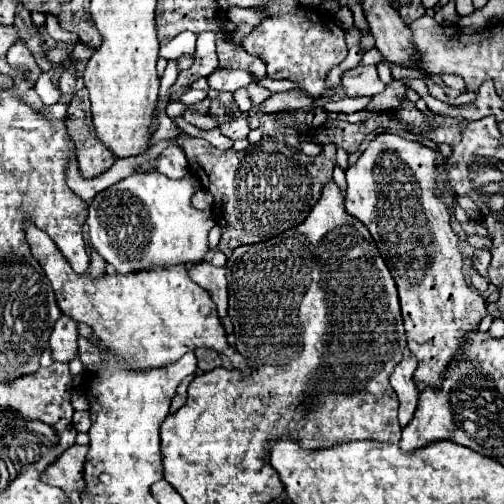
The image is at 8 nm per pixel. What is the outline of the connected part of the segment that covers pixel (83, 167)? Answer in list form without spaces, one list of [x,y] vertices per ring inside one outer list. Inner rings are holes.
[[[78,90],[72,96],[72,102],[68,104],[68,116],[66,116],[66,126],[68,126],[68,134],[72,136],[74,144],[76,144],[76,156],[80,162],[80,174],[84,178],[94,178],[102,172],[106,172],[108,168],[112,168],[112,164],[116,162],[114,156],[100,144],[94,126],[92,126],[92,116],[90,116],[90,100],[88,100],[88,92],[86,96],[82,96],[86,92]]]

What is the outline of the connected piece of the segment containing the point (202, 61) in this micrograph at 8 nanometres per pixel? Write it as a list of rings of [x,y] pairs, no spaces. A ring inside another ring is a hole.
[[[204,32],[198,36],[198,46],[196,46],[196,60],[190,69],[179,72],[176,88],[188,86],[190,78],[196,81],[199,78],[208,77],[211,72],[218,68],[218,56],[216,56],[216,34]]]

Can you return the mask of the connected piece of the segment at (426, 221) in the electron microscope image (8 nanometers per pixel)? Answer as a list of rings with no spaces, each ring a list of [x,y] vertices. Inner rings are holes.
[[[378,134],[362,152],[358,162],[346,170],[346,210],[368,228],[380,256],[394,276],[402,304],[408,348],[418,360],[414,382],[420,392],[424,388],[440,388],[442,374],[446,372],[450,360],[456,358],[458,348],[466,340],[464,336],[476,332],[480,320],[486,316],[484,298],[464,282],[464,258],[460,254],[460,240],[450,228],[450,214],[444,202],[434,194],[436,176],[436,152],[422,146],[420,142],[408,142],[396,134]]]

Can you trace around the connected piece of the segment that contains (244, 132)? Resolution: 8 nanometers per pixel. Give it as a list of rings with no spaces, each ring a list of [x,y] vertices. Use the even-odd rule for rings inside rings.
[[[240,114],[234,120],[228,120],[228,122],[218,124],[218,130],[224,136],[232,138],[232,140],[244,140],[244,138],[248,138],[250,128],[248,128],[248,122],[246,122],[246,114]]]

